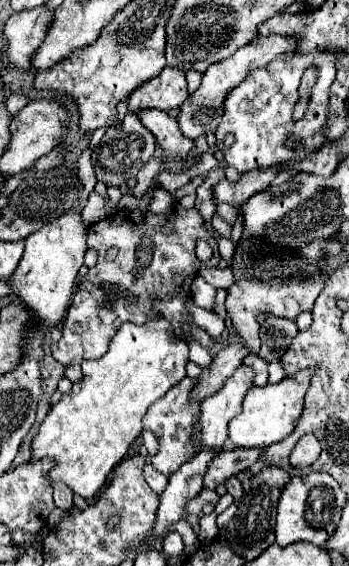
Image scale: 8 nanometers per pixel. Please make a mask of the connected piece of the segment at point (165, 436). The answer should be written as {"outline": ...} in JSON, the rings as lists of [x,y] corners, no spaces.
{"outline":[[[185,377],[181,383],[169,389],[161,401],[149,407],[142,420],[143,428],[153,431],[159,437],[159,453],[153,457],[151,463],[165,477],[175,473],[187,461],[187,435],[191,435],[191,427],[195,427],[195,419],[199,419],[199,407],[187,407],[191,383],[195,383],[195,379]]]}

